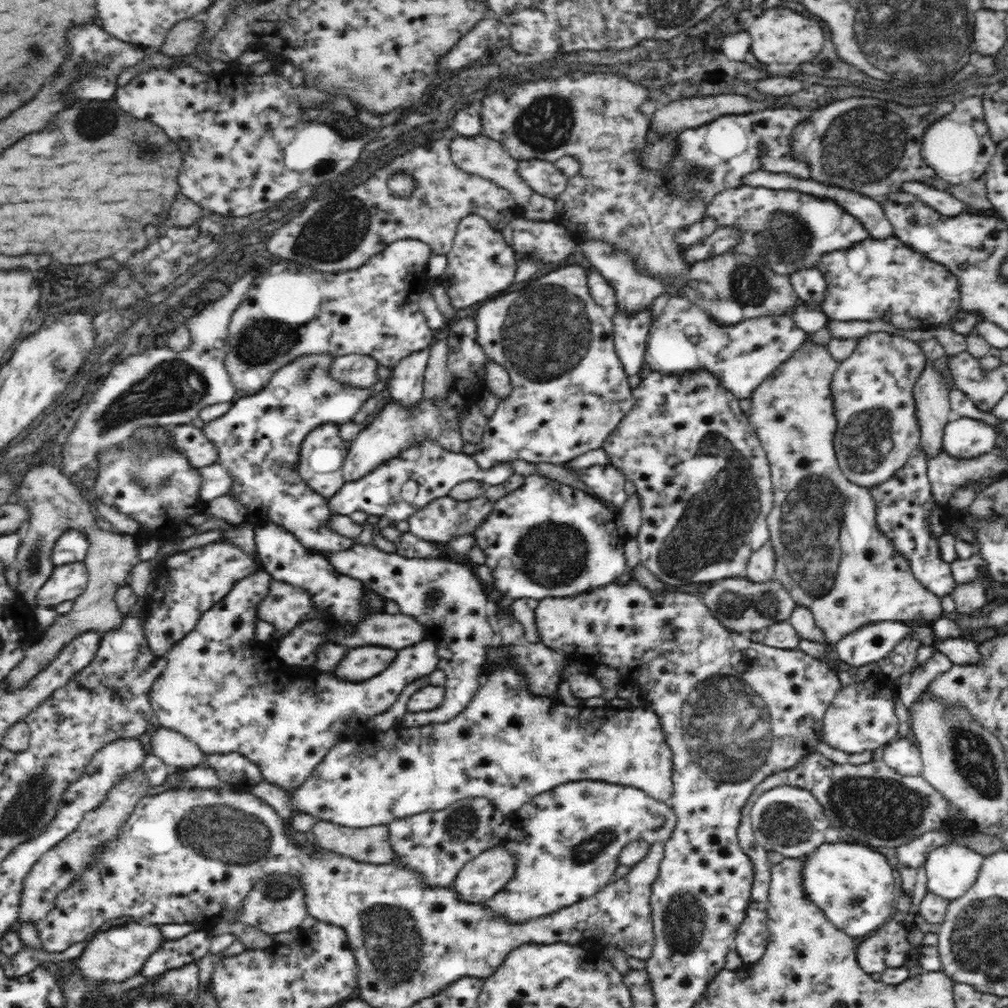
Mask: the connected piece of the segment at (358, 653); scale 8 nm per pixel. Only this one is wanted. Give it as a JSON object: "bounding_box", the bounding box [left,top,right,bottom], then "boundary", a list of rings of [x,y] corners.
{"bounding_box":[331,645,397,680],"boundary":[[[381,645],[358,646],[350,649],[331,672],[338,677],[345,677],[345,680],[368,680],[386,670],[388,664],[393,663],[397,652],[397,649],[390,650]]]}

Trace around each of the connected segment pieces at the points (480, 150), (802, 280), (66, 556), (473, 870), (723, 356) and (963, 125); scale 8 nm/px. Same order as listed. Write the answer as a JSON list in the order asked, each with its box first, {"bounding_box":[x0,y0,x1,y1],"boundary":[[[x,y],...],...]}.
[{"bounding_box":[447,134,533,211],"boundary":[[[456,134],[454,138],[447,142],[451,153],[452,161],[464,172],[481,176],[495,182],[498,186],[505,188],[514,197],[520,211],[526,210],[528,200],[532,196],[533,190],[522,180],[520,173],[517,171],[518,161],[502,147],[502,144],[483,134],[473,137],[464,137]]]},{"bounding_box":[789,268,828,307],"boundary":[[[801,268],[789,275],[789,279],[803,304],[819,307],[824,302],[828,284],[820,268]]]},{"bounding_box":[51,528,91,567],"boundary":[[[73,528],[66,530],[51,550],[51,560],[55,567],[76,562],[86,563],[91,553],[86,534]]]},{"bounding_box":[451,844,514,903],"boundary":[[[503,844],[486,849],[467,862],[451,883],[464,903],[484,903],[514,876],[514,855]]]},{"bounding_box":[644,292,809,400],"boundary":[[[673,292],[667,300],[663,312],[652,321],[648,340],[646,340],[644,358],[652,371],[665,375],[677,375],[686,371],[706,369],[706,371],[710,371],[715,377],[718,377],[720,383],[732,395],[742,400],[742,398],[751,398],[754,390],[760,387],[778,367],[786,363],[786,360],[793,356],[794,351],[798,350],[802,343],[809,340],[808,336],[809,333],[798,328],[796,321],[788,314],[746,319],[743,323],[736,325],[720,325],[708,313],[702,311],[698,305],[679,292]]]},{"bounding_box":[922,98,997,184],"boundary":[[[964,98],[956,104],[954,112],[946,114],[942,122],[934,122],[926,130],[922,138],[922,158],[926,160],[929,168],[934,168],[934,172],[942,180],[950,184],[962,184],[984,177],[989,163],[997,152],[997,144],[991,140],[983,109],[983,98]]]}]

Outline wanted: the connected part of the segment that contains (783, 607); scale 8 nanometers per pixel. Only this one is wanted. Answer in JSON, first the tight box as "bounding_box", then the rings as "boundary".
{"bounding_box":[704,577,796,634],"boundary":[[[734,577],[713,583],[714,585],[704,592],[704,604],[712,611],[713,616],[732,632],[749,634],[765,631],[768,627],[787,620],[796,608],[796,603],[778,580],[753,583],[745,577]]]}

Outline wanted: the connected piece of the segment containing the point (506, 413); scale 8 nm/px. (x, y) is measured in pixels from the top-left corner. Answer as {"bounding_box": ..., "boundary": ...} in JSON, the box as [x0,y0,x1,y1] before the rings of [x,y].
{"bounding_box":[471,264,634,469],"boundary":[[[562,264],[549,269],[537,279],[530,281],[526,288],[504,295],[500,294],[497,298],[486,300],[482,307],[478,308],[474,317],[476,341],[478,341],[489,360],[497,362],[502,368],[506,369],[512,385],[510,394],[506,398],[500,399],[496,412],[488,419],[484,436],[475,445],[475,452],[471,455],[480,468],[489,469],[500,463],[511,463],[513,460],[526,460],[530,464],[550,462],[550,464],[557,465],[568,462],[578,456],[582,456],[582,454],[586,454],[586,452],[590,452],[590,450],[600,448],[604,444],[606,436],[618,426],[626,412],[634,406],[632,389],[628,386],[628,375],[626,375],[626,370],[622,369],[621,360],[615,351],[613,308],[604,308],[594,302],[588,290],[587,280],[588,275],[584,272],[582,266],[564,266]]]}

